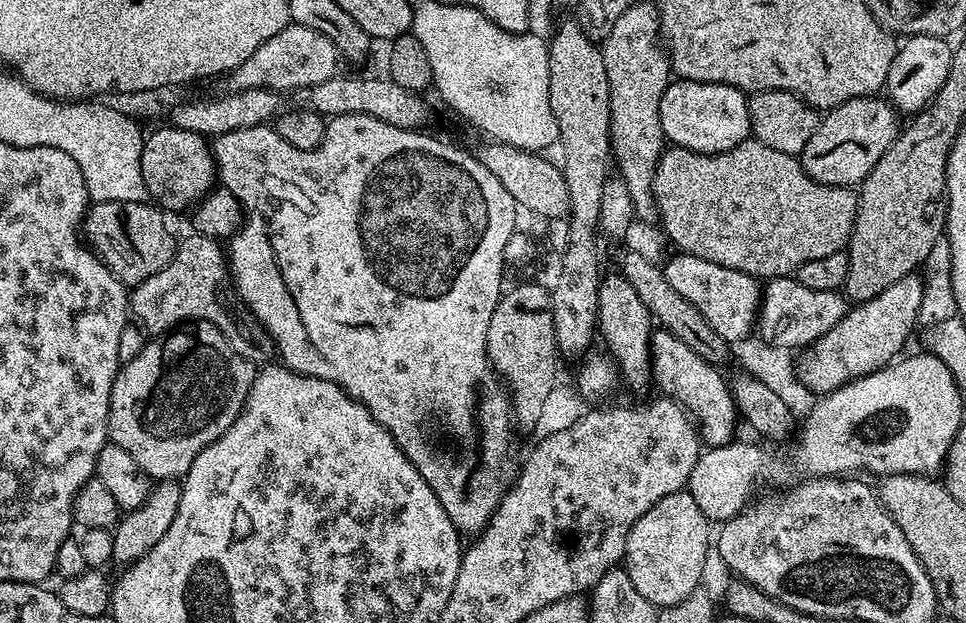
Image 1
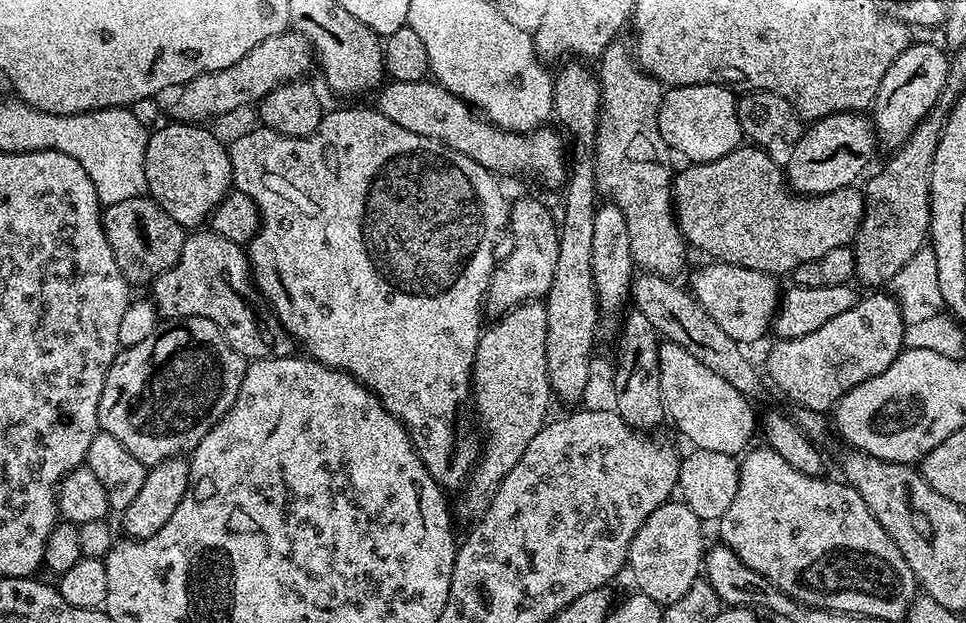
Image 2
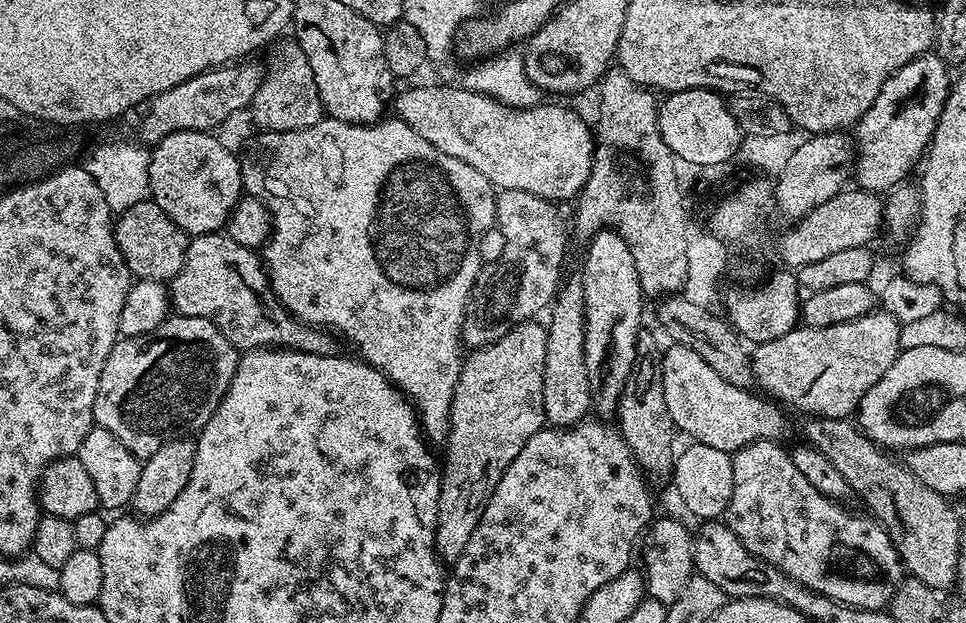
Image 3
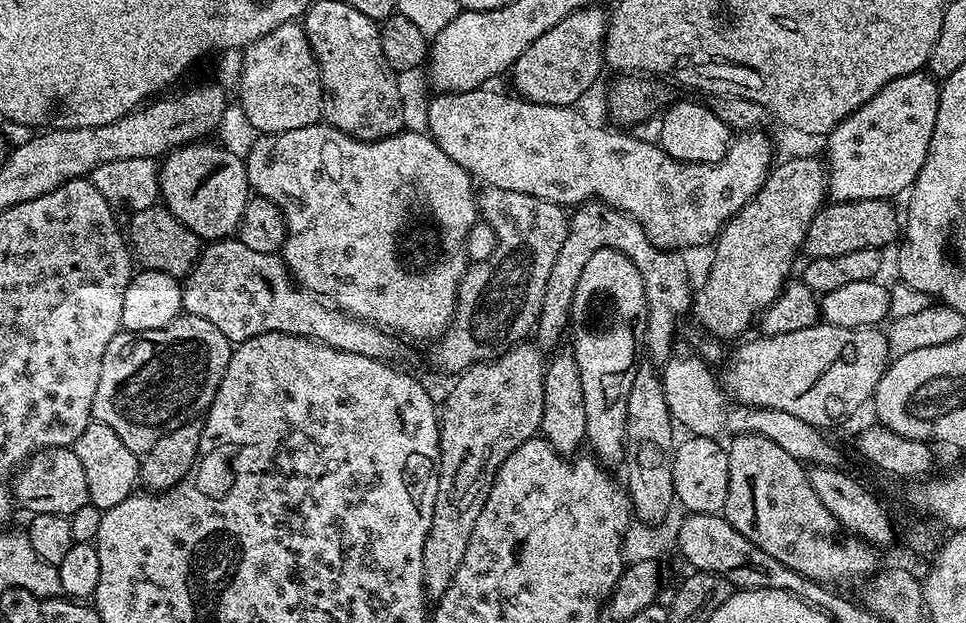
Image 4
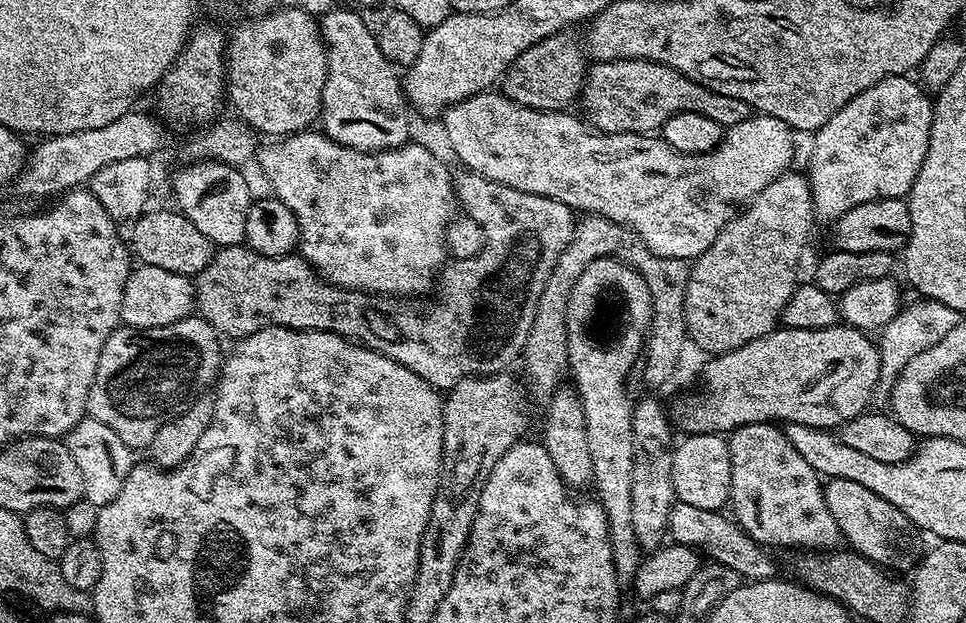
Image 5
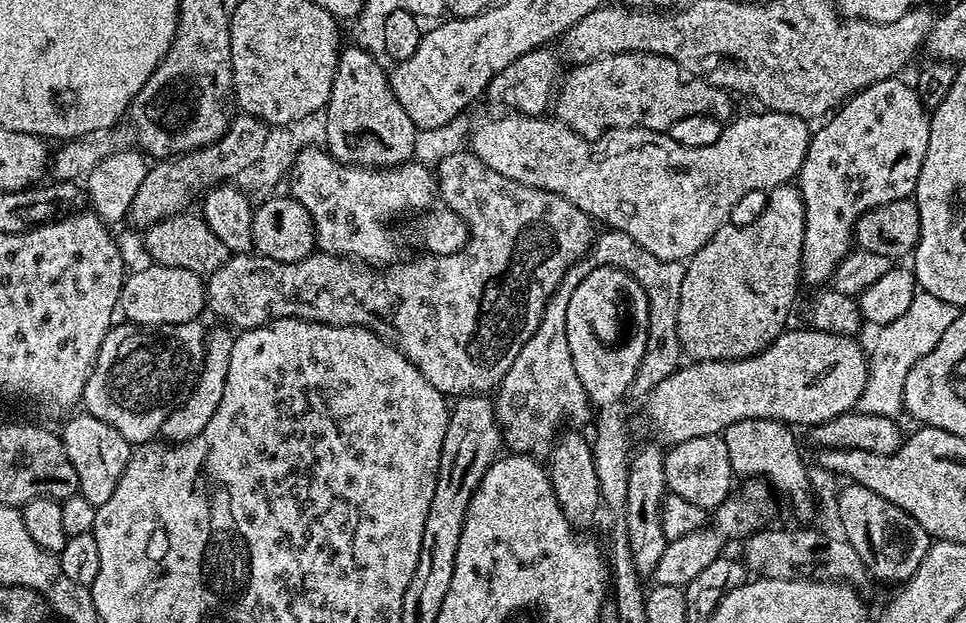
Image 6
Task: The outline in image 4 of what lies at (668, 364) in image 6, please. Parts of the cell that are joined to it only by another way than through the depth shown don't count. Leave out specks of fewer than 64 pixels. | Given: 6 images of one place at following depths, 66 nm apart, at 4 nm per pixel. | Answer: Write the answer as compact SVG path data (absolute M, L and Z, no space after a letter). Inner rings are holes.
M601 200L587 201L573 212L576 213L571 213L566 242L562 242L562 250L558 250L558 258L554 258L554 267L546 280L546 294L542 294L542 306L534 329L535 343L544 350L552 347L555 349L555 344L563 336L565 339L572 314L572 295L578 286L578 278L582 278L582 266L586 266L586 262L590 262L592 255L598 250L613 248L626 254L626 258L630 258L630 262L638 266L642 282L646 286L648 322L644 326L642 344L643 347L644 344L648 347L647 359L656 366L667 364L674 355L672 343L676 336L678 340L680 319L687 312L689 315L694 304L694 284L688 281L688 264L680 257L683 255L676 250L659 248L634 217L611 208Z

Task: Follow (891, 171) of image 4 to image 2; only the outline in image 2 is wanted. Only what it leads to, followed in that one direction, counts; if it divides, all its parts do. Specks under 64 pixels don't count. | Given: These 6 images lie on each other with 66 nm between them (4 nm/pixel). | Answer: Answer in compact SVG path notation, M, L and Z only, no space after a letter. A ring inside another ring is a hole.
M939 43L909 44L898 58L894 58L894 66L886 70L886 78L882 78L882 86L878 90L875 101L870 109L871 119L879 143L895 150L905 144L910 134L923 122L928 111L938 102L948 77L949 53Z

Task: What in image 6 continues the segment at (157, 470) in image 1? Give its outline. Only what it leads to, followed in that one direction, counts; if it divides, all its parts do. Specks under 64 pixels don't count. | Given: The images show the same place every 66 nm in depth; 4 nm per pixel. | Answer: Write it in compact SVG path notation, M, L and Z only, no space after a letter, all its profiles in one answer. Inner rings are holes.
M194 319L190 322L167 324L157 328L145 328L139 324L129 324L127 322L120 322L113 326L106 334L106 338L96 355L96 361L93 362L90 374L86 378L86 386L84 387L84 395L82 397L83 411L87 415L106 422L106 426L114 426L114 430L118 430L118 434L122 434L122 438L126 438L128 443L133 446L149 443L153 438L159 437L162 422L166 422L166 418L176 409L176 405L184 397L190 395L192 387L196 385L196 380L200 377L200 367L204 364L204 337L206 335L205 325L202 326L200 323L199 319Z

